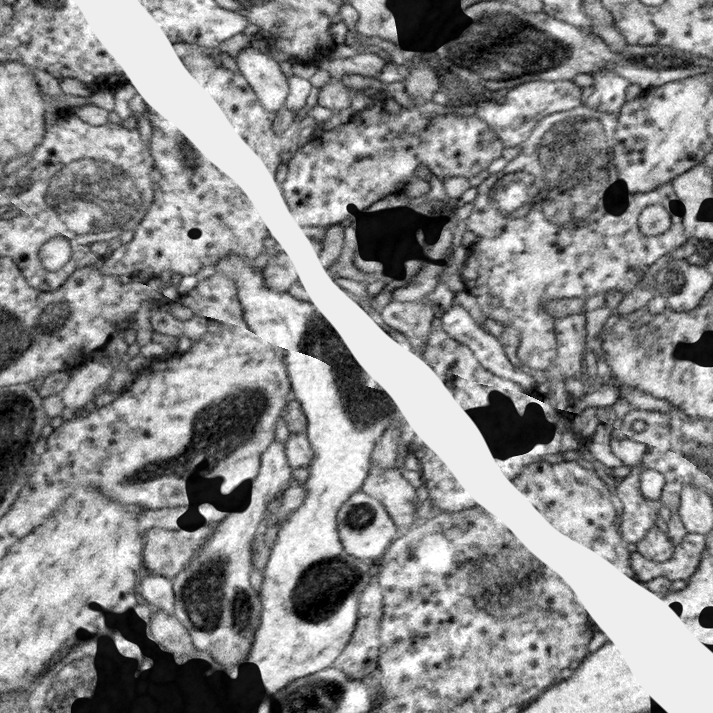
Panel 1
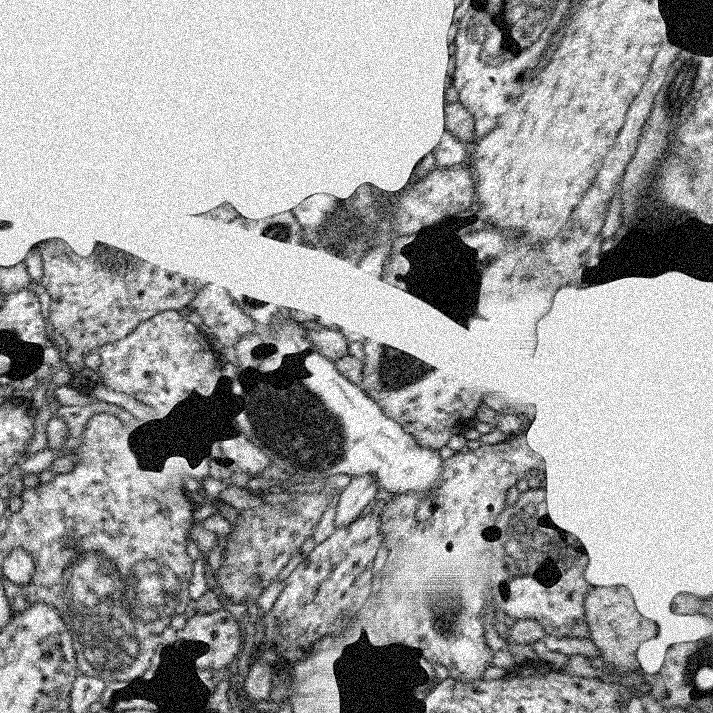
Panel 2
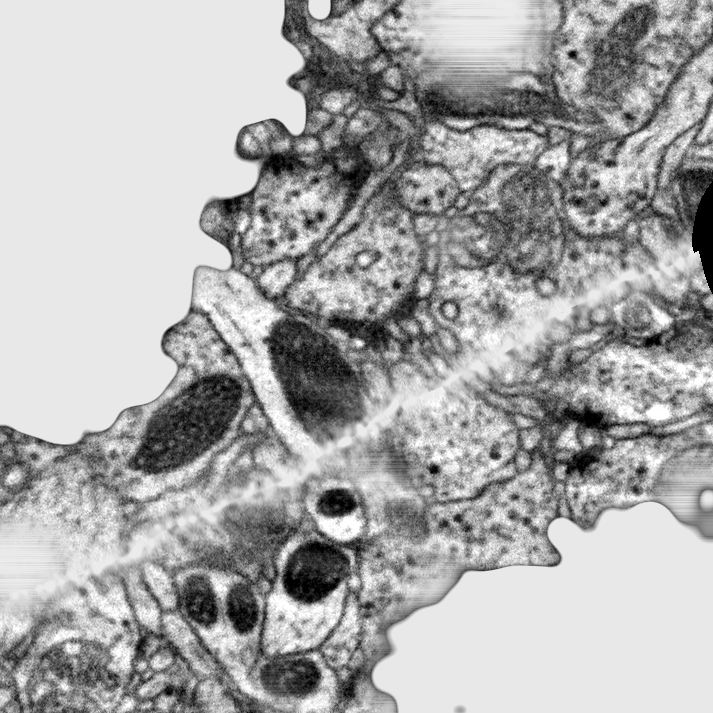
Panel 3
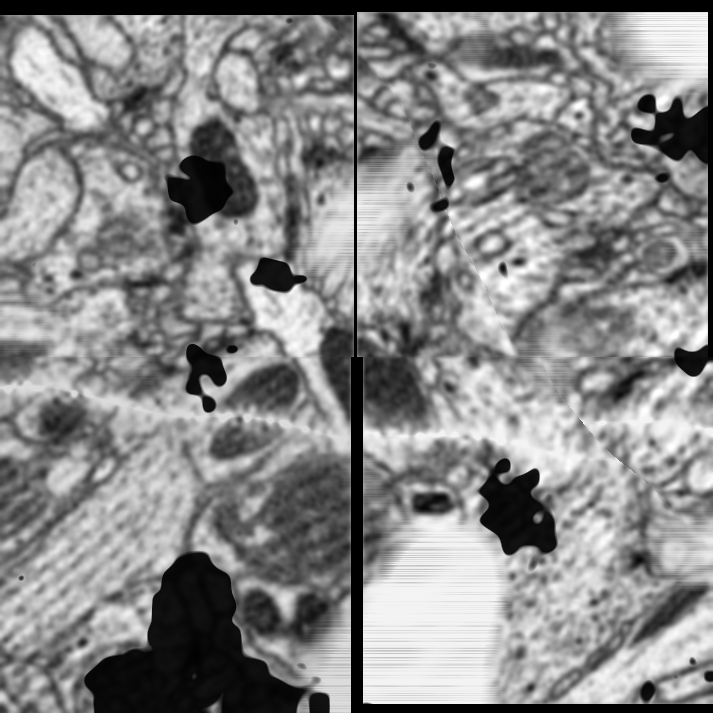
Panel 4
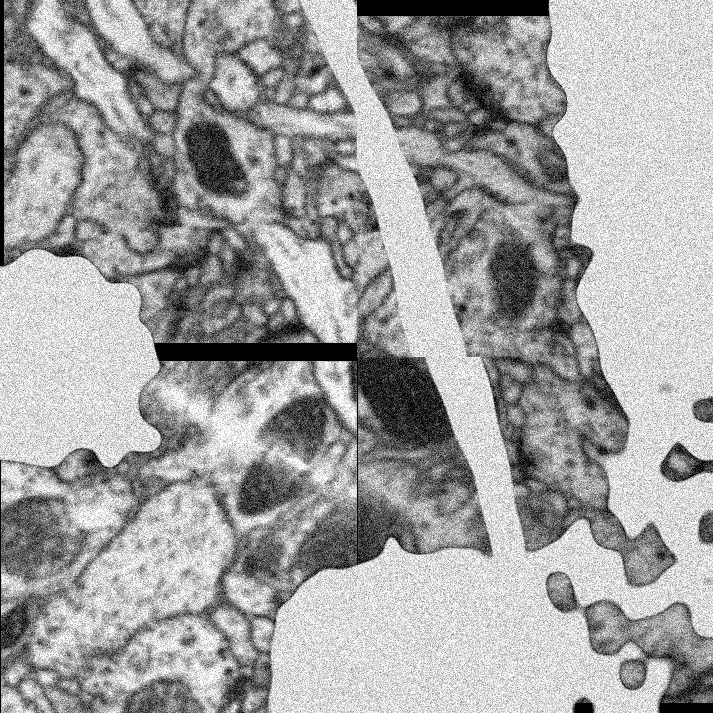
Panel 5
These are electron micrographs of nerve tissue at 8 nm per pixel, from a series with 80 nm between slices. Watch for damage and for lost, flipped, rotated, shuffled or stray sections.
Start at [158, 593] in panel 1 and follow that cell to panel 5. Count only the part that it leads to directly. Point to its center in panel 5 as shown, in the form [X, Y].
[267, 633]

